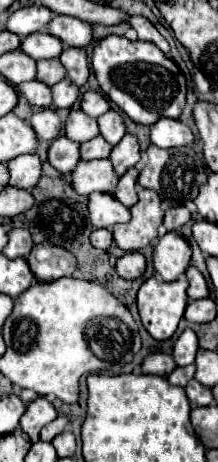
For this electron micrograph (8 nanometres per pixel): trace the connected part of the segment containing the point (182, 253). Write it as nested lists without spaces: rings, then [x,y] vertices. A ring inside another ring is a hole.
[[[167,232],[161,236],[153,248],[153,268],[165,280],[177,280],[189,266],[191,248],[187,240],[177,232]]]

